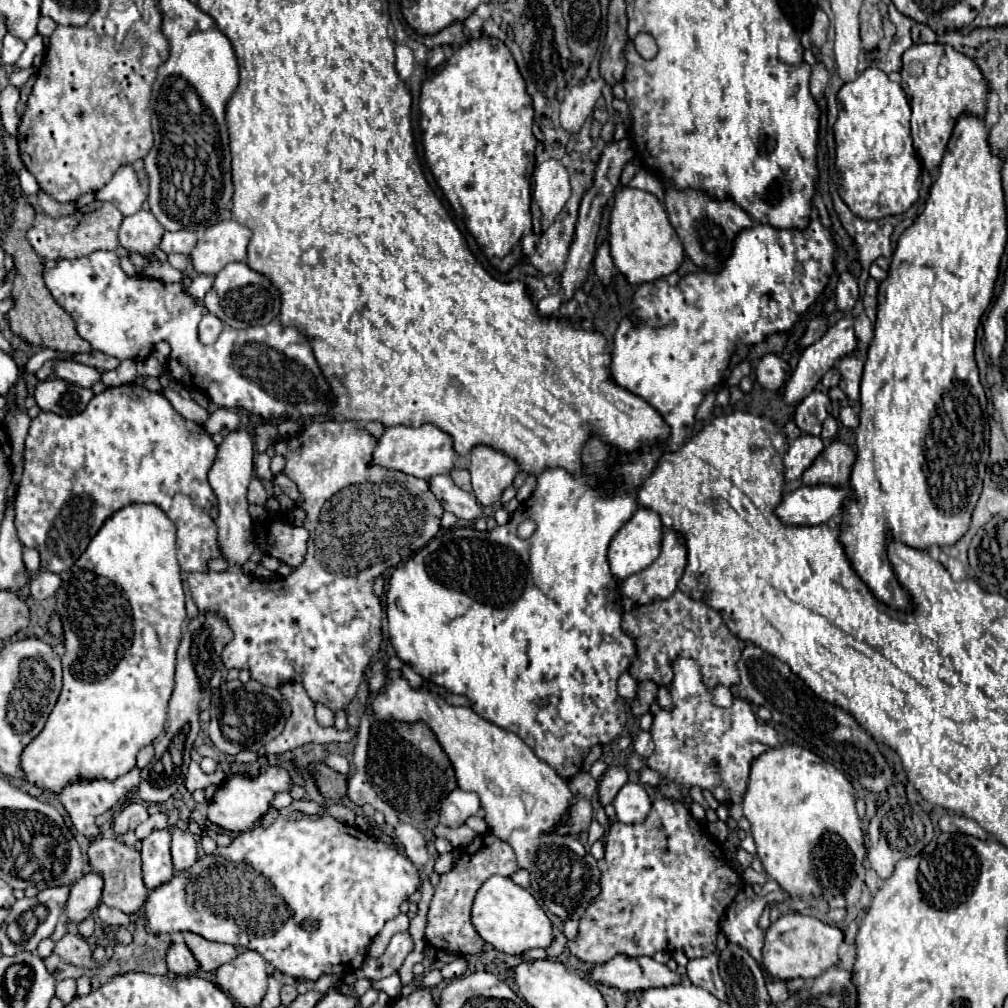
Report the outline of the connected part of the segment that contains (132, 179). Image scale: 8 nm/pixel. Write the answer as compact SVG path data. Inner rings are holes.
M122 164L114 172L112 180L96 192L96 198L112 202L124 216L128 216L142 208L142 202L148 198L148 190L140 184L132 164Z

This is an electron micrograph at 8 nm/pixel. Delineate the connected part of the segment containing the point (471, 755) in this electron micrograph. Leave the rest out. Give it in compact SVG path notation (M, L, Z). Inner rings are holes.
M392 656L384 664L388 680L372 700L372 716L376 720L398 720L406 724L426 722L444 746L456 770L458 786L480 794L488 828L514 848L518 866L530 872L532 892L536 894L536 890L540 890L544 906L560 916L560 920L568 914L582 918L588 902L600 892L600 886L596 886L600 870L578 838L552 834L560 816L572 804L572 792L566 780L562 780L550 764L540 760L514 732L480 718L472 708L448 704L436 692L410 688L400 672L402 664L398 656Z

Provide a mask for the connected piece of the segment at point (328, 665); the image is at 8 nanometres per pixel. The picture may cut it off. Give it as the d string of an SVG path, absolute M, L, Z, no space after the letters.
M350 420L312 422L296 436L272 440L274 452L286 458L284 474L296 482L302 496L300 508L306 512L302 526L310 534L304 562L296 566L288 578L270 580L268 584L260 584L260 580L238 568L188 574L188 586L198 610L202 614L218 614L234 632L232 640L222 650L226 668L248 668L252 678L264 686L282 686L288 680L296 680L304 684L314 702L322 702L332 710L350 704L370 658L378 652L382 642L382 604L372 592L376 576L386 570L384 562L392 556L394 560L406 560L426 546L438 534L444 512L440 502L434 502L428 480L378 466L372 456L376 444L378 438Z

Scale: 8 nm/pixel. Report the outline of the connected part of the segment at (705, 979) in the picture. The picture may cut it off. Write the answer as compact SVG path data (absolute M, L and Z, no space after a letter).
M720 930L717 936L716 952L704 958L696 958L690 960L686 966L686 976L694 986L702 986L708 992L712 992L716 998L720 998L722 1002L726 1002L726 990L724 990L724 982L718 974L718 950L727 946L728 942L725 935Z

